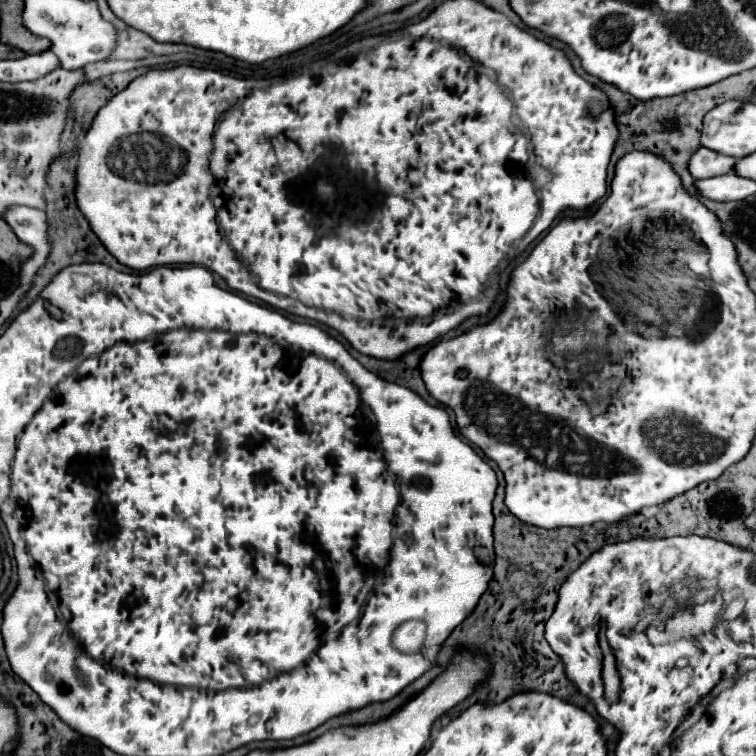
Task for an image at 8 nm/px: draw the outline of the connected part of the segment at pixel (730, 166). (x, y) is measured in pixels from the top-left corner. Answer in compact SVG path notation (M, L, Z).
M700 148L692 158L690 158L690 172L694 178L704 180L704 178L714 178L722 174L736 172L736 160L724 154L718 154L708 148Z

